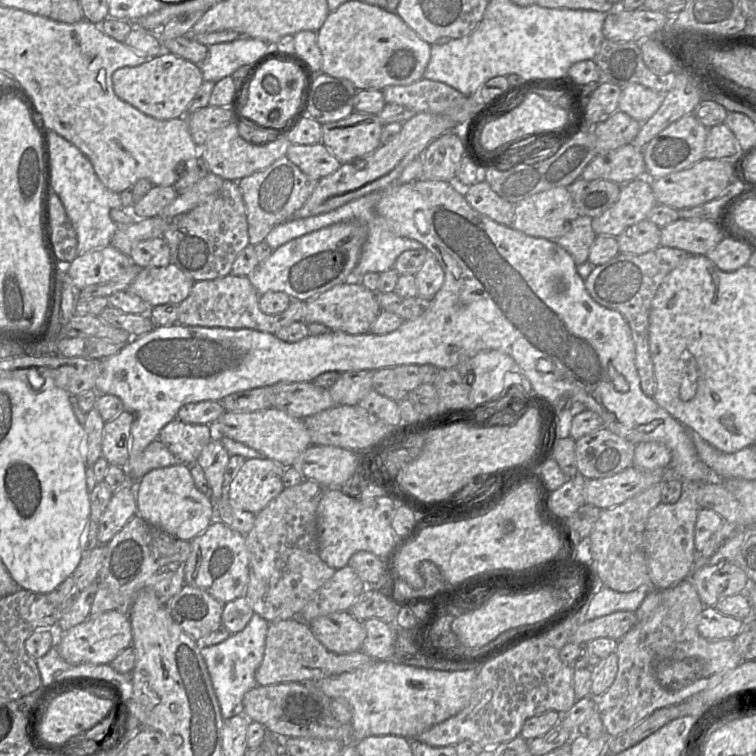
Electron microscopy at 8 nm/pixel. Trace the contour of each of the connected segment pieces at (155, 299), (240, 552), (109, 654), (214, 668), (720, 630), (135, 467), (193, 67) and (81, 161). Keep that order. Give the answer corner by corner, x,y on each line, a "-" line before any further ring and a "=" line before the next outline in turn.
175,264
140,268
128,291
140,297
150,308
162,304
179,305
191,292
195,281
=
215,519
190,543
191,551
184,570
185,584
205,591
222,604
245,594
249,580
249,552
245,535
=
110,610
90,615
82,623
63,633
57,649
62,659
69,664
110,664
118,654
132,645
132,640
129,614
=
254,612
246,627
240,632
231,634
221,643
200,648
224,721
236,715
243,715
243,697
246,692
258,685
255,672
263,660
268,627
269,622
=
704,607
698,623
699,634
709,640
734,639
745,621
721,614
715,607
=
156,439
146,449
125,467
129,479
139,481
146,473
153,469
163,468
178,464
178,459
171,453
168,447
=
165,50
139,66
122,67
112,75
113,89
117,97
157,120
185,116
203,82
200,65
=
49,131
49,151
51,164
51,188
60,198
66,214
77,235
77,256
87,252
102,249
110,245
118,225
111,219
110,211
122,208
119,193
106,188
99,180
89,159
72,143
54,131

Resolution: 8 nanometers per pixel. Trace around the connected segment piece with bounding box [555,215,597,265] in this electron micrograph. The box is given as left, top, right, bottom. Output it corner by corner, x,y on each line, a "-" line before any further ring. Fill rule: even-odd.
579,215
570,223
569,230
555,242
572,256
576,265
579,265
588,261
589,250
596,236
592,229
592,218

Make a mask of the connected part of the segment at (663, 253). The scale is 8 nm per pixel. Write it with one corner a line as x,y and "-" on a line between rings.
659,245
654,250
639,255
619,253
609,261
595,266
589,276
585,279
586,290
592,299
601,306
619,312
627,321
635,346
635,366
639,374
640,386
643,393
650,397
653,397
655,392
654,366
651,359
648,340
649,314
652,300
667,274
690,255
696,254
689,254
685,250
662,245

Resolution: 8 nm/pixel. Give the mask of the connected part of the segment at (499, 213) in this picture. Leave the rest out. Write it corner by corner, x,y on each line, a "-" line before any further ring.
475,182
467,189
464,198
477,212
497,223
511,226
514,219
515,204
497,195
486,182

